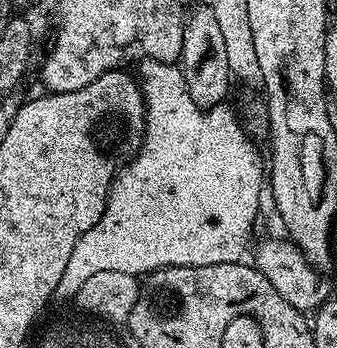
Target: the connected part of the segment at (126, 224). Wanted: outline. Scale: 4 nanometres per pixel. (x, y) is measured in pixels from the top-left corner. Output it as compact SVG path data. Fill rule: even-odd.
M146 59L136 64L135 75L141 84L143 98L165 99L165 105L145 103L145 130L140 140L141 148L138 149L137 156L122 171L120 168L119 174L114 178L105 212L101 214L97 224L87 229L87 233L83 233L79 241L75 241L67 269L63 269L63 277L59 277L60 296L76 291L81 282L95 277L95 273L104 273L110 269L115 273L145 277L154 271L171 267L239 263L242 262L244 255L241 254L253 235L253 222L257 219L257 206L261 203L261 187L263 191L263 159L257 156L257 151L253 148L254 140L237 131L237 124L228 111L213 111L212 116L206 118L197 113L190 101L185 101L187 105L181 105L179 99L187 99L185 89L188 85L187 81L181 83L181 76L177 75L175 65ZM167 105L177 105L181 113L183 107L187 109L185 131L171 131L179 129L179 125L159 125L157 113L159 109L167 113Z

